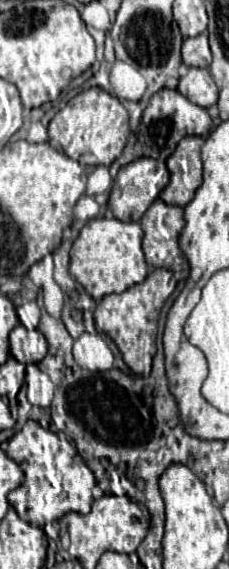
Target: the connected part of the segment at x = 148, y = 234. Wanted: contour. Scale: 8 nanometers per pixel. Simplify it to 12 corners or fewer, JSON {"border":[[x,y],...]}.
{"border":[[157,199],[141,217],[149,267],[189,269],[183,207]]}

